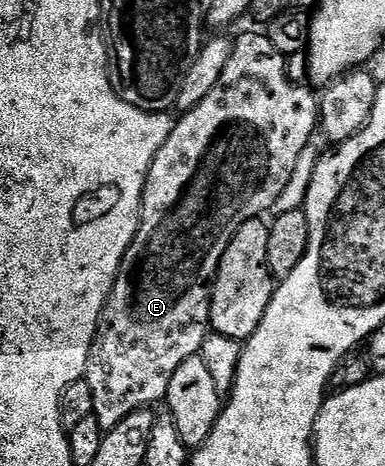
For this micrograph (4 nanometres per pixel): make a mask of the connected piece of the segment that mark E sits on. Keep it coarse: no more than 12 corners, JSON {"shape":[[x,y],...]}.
{"shape":[[233,41],[142,191],[84,379],[104,432],[201,351],[228,244],[320,126]]}

